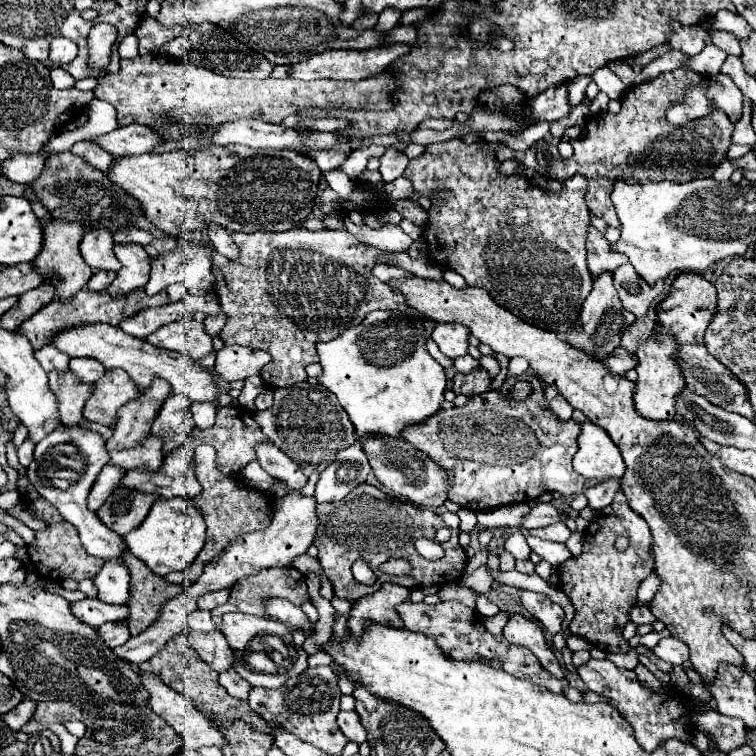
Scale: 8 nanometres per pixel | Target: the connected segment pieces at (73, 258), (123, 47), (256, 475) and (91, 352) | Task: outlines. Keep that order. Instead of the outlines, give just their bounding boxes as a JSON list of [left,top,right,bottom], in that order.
[[32,220,92,302],[120,34,138,58],[238,460,276,492],[52,324,218,402]]

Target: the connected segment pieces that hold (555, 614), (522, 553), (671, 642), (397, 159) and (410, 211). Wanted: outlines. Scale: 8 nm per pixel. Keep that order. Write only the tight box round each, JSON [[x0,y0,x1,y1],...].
[[520,590,564,636],[504,532,530,560],[654,636,688,664],[380,148,408,184],[394,200,426,226]]

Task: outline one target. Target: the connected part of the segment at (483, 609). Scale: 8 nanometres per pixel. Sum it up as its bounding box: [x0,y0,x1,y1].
[476,594,500,617]

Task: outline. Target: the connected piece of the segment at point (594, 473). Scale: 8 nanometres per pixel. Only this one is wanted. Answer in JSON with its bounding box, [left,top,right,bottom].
[572,420,624,482]

